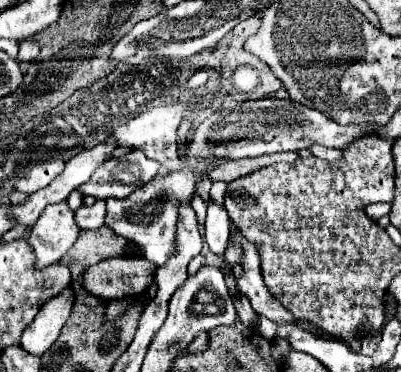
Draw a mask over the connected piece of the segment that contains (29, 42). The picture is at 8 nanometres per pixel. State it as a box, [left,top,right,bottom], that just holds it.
[19,36,39,64]

